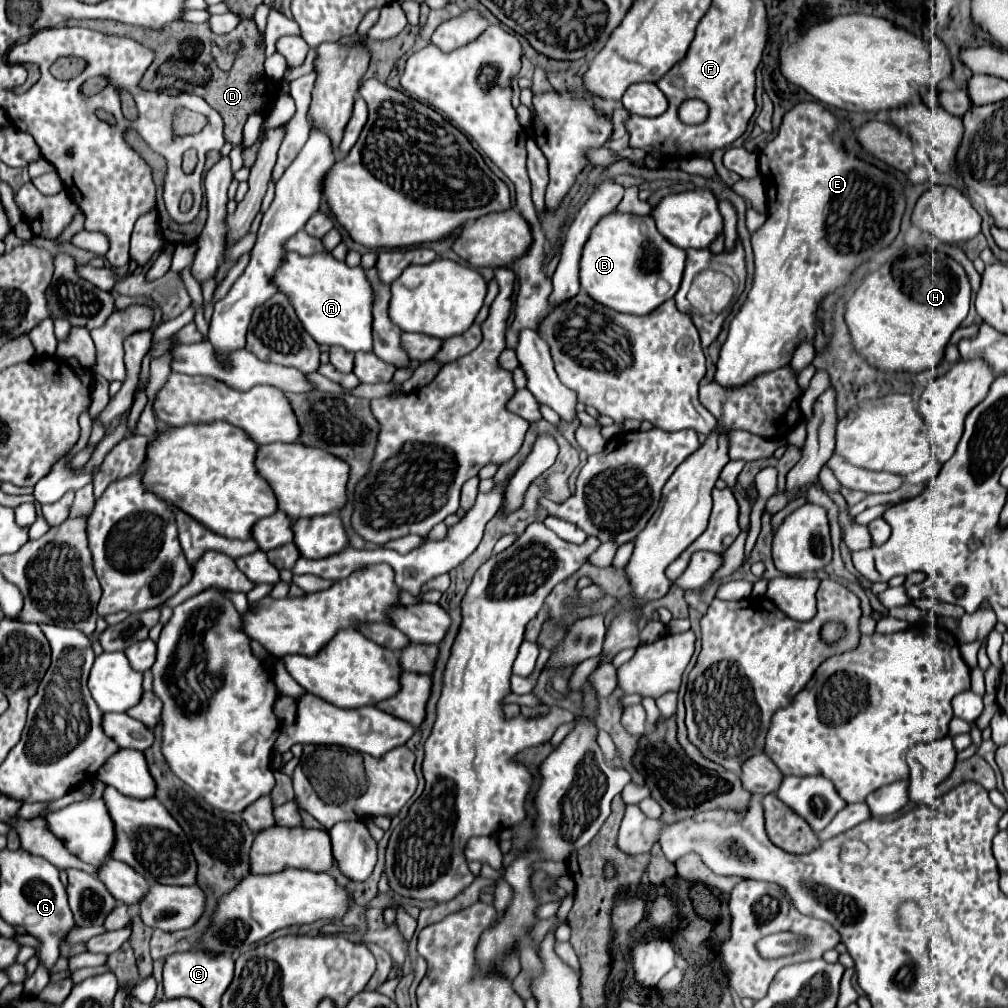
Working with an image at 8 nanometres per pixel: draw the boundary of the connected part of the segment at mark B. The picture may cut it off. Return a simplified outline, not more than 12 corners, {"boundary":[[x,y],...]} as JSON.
{"boundary":[[610,212],[580,288],[624,314],[670,300],[686,252],[652,216]]}

